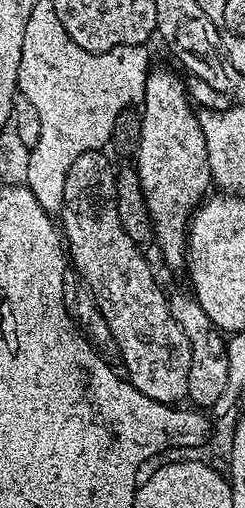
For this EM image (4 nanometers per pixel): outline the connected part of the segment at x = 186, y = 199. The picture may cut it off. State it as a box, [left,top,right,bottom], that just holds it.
[136,69,212,270]

